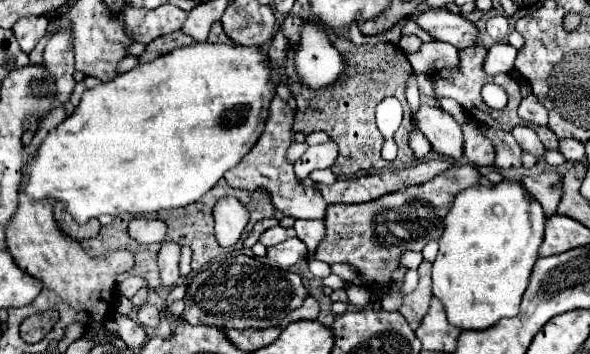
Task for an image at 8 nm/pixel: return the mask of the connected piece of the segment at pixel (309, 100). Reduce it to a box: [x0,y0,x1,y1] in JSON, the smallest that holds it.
[293,33,415,177]

